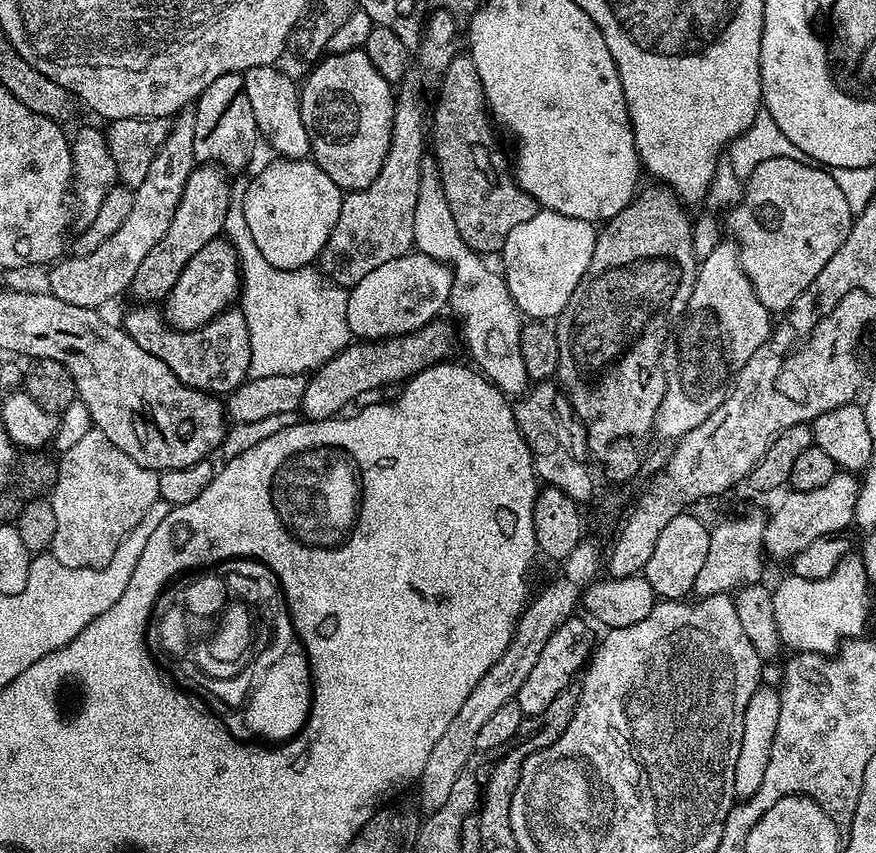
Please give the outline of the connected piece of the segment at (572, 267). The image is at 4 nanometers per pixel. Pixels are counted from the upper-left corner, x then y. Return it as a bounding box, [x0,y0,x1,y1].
[502,210,597,322]

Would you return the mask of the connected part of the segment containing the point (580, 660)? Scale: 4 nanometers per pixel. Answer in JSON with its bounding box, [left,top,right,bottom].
[514,614,594,717]

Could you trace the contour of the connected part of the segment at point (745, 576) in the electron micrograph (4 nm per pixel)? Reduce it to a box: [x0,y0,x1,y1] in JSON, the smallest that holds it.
[693,510,767,597]

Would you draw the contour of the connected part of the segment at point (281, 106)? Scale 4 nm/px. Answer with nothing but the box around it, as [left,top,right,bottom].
[243,65,311,160]

